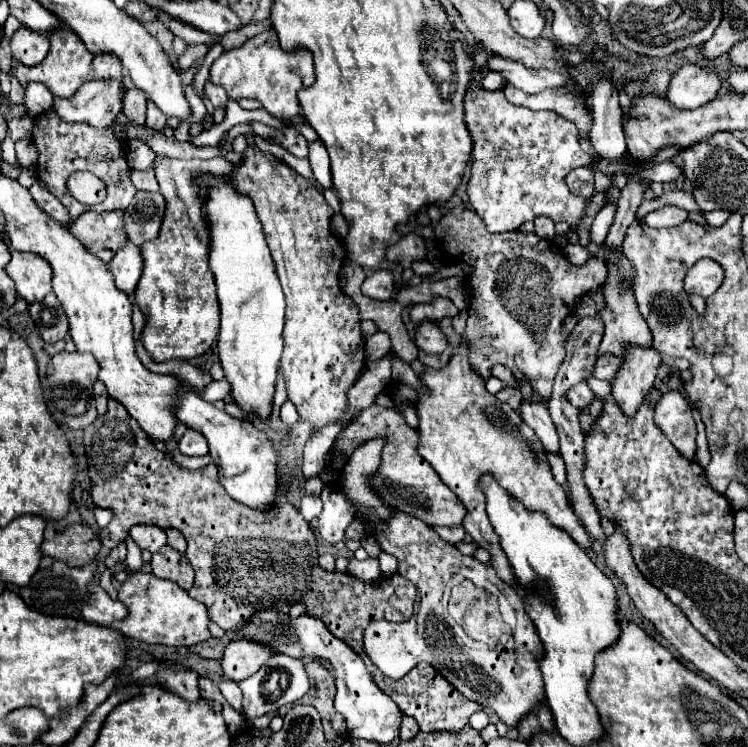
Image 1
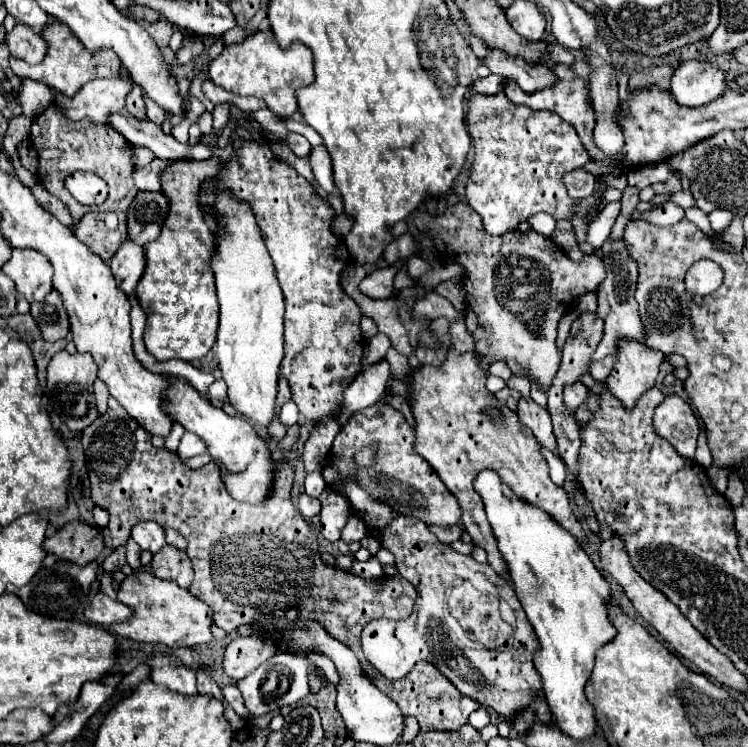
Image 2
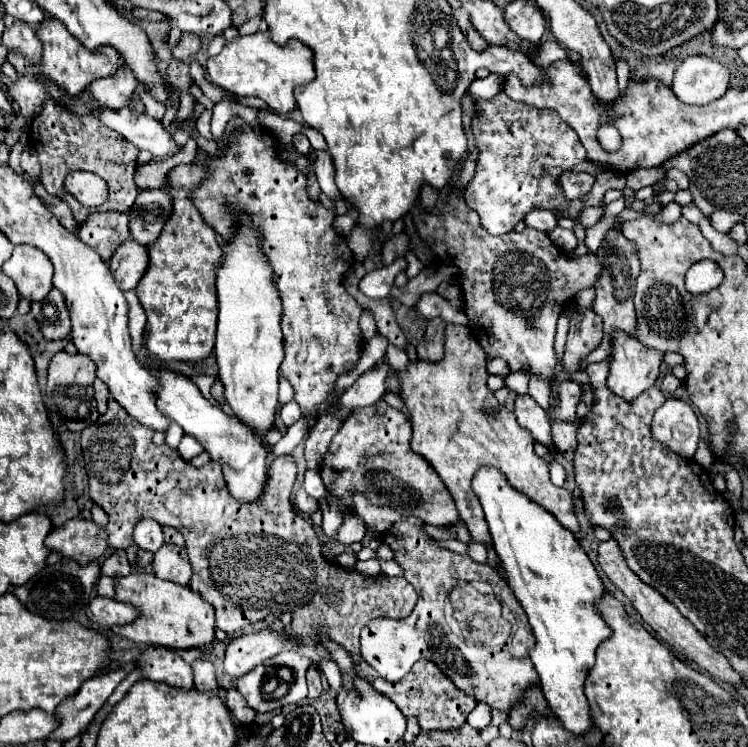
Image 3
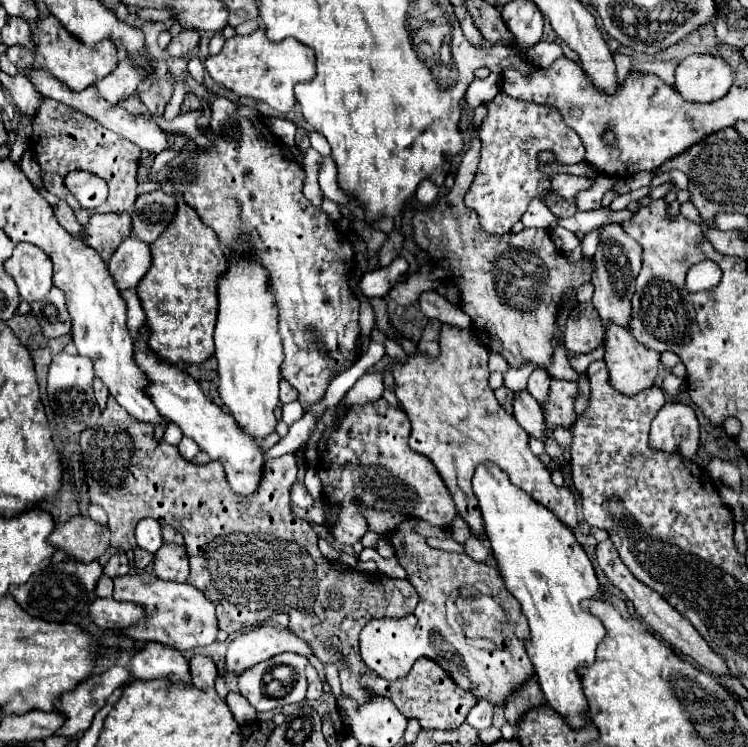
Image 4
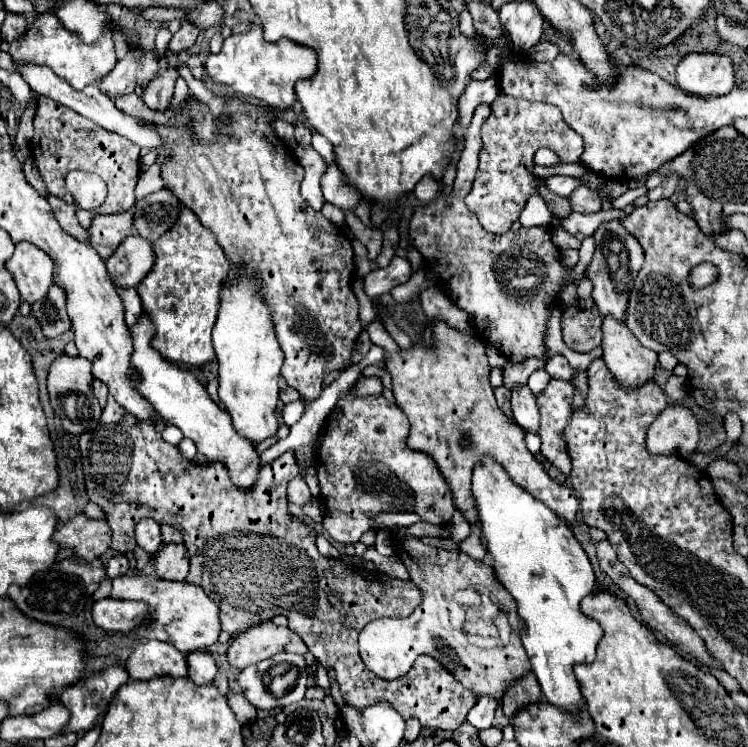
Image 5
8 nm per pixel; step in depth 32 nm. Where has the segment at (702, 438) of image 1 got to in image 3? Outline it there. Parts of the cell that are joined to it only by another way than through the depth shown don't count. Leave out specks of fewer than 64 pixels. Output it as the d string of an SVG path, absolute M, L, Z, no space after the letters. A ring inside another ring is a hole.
M702 439L699 440L698 448L694 455L694 461L700 464L704 469L708 469L713 462L713 454Z

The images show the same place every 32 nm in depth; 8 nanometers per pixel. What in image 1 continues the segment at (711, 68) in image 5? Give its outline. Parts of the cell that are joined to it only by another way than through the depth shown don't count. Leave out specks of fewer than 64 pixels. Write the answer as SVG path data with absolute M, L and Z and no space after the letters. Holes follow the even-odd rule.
M684 64L670 80L666 98L682 110L692 110L714 100L722 90L720 74L696 64Z

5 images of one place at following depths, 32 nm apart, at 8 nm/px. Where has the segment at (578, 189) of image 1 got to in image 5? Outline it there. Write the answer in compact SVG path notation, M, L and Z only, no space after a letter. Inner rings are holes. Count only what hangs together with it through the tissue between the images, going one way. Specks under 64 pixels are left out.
M550 176L544 180L544 184L550 192L564 196L564 198L568 198L580 186L580 182L576 178L570 178L570 176Z

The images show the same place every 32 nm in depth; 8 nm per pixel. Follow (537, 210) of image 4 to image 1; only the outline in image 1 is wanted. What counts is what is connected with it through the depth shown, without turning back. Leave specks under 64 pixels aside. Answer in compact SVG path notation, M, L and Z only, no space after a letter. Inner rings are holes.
M538 216L538 218L536 218L534 230L536 230L538 236L548 238L548 240L552 240L554 234L556 234L556 232L554 232L554 222L552 222L550 218L546 218L546 216Z

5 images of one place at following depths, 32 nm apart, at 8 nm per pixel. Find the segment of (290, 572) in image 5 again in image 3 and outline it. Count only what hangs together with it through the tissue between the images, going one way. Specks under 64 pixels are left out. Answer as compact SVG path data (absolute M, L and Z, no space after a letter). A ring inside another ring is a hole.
M112 398L108 400L108 410L98 418L96 424L82 430L82 454L86 462L88 482L90 482L90 498L94 504L102 506L108 514L110 522L106 526L108 530L108 544L112 548L128 548L132 546L132 528L144 520L154 518L162 526L176 528L184 540L188 558L192 564L192 580L190 588L196 590L206 602L210 602L216 608L216 626L228 634L236 634L248 624L260 622L268 616L276 616L280 612L292 614L292 630L300 638L304 638L308 644L312 644L320 656L328 656L324 646L316 640L318 634L324 634L332 642L340 644L352 654L354 660L354 676L342 674L342 688L354 690L352 680L362 678L366 680L374 690L382 692L394 704L400 708L400 712L410 718L418 718L422 730L456 730L460 728L472 708L476 708L474 696L468 696L466 692L460 692L448 676L436 668L432 662L420 662L418 672L410 672L398 682L388 682L382 676L378 676L360 656L360 630L374 618L406 618L414 606L416 606L416 590L406 578L390 578L384 574L378 576L362 576L356 570L346 570L338 566L336 562L324 560L320 552L320 540L316 530L306 518L300 518L294 514L292 506L292 486L296 482L296 464L292 456L280 456L272 458L268 462L268 484L264 484L264 492L260 500L254 502L242 502L230 496L228 486L224 484L222 468L218 462L208 462L206 466L192 466L190 462L182 460L178 450L170 448L168 444L156 446L152 442L152 428L144 424L136 424L132 416L126 414L124 408L120 408Z

